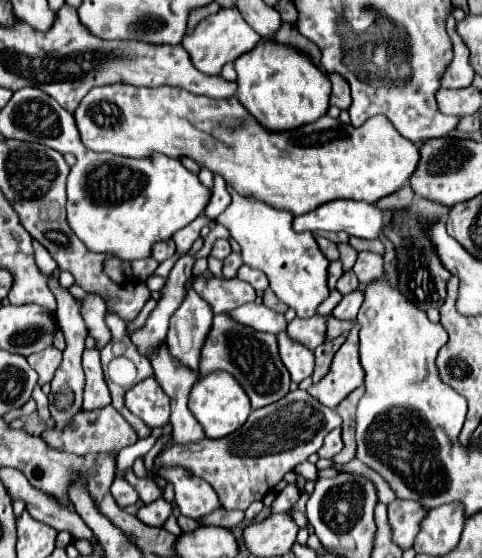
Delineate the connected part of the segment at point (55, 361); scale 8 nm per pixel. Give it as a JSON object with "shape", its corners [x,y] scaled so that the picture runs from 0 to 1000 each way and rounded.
{"shape":[[[98,620],[93,627],[64,634],[56,645],[60,645],[60,656],[81,670],[81,688],[93,688],[93,685],[106,685],[127,649],[127,627],[118,627],[114,620]]]}

